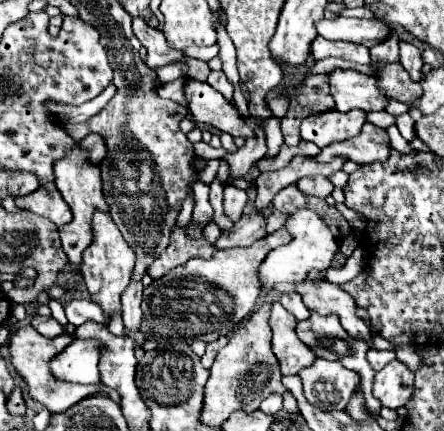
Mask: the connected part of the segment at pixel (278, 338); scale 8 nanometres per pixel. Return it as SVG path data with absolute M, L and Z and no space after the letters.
M279 302L273 304L269 324L273 330L273 352L281 364L283 376L295 376L299 370L317 360L315 352L311 352L311 348L307 348L307 344L303 344L295 334L297 318L291 316Z

